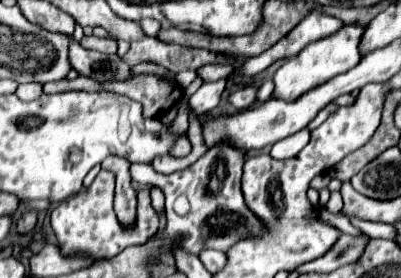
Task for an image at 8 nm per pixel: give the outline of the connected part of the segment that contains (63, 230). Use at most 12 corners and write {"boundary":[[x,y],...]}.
{"boundary":[[101,169],[51,211],[65,257],[109,259],[159,231],[149,189],[137,219],[115,217],[115,177]]}

